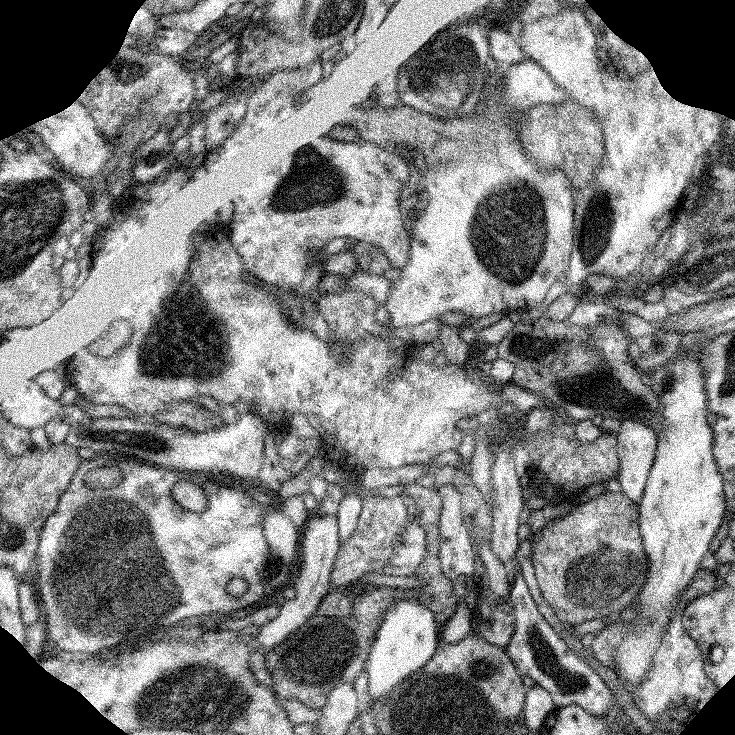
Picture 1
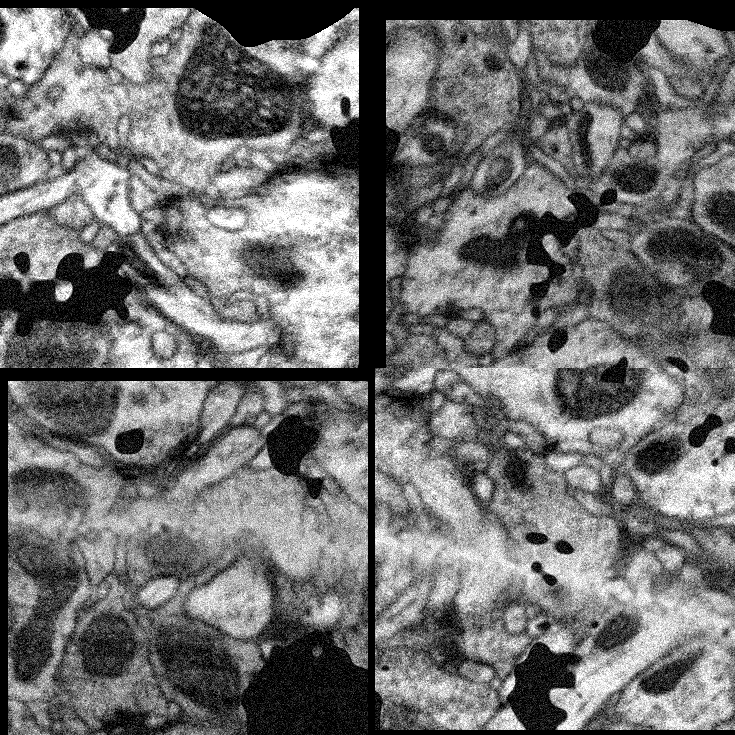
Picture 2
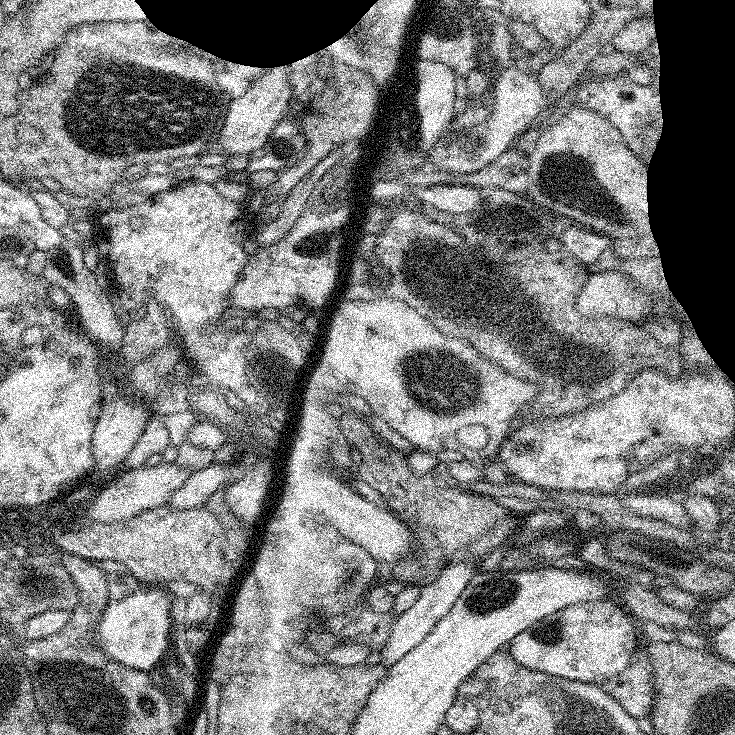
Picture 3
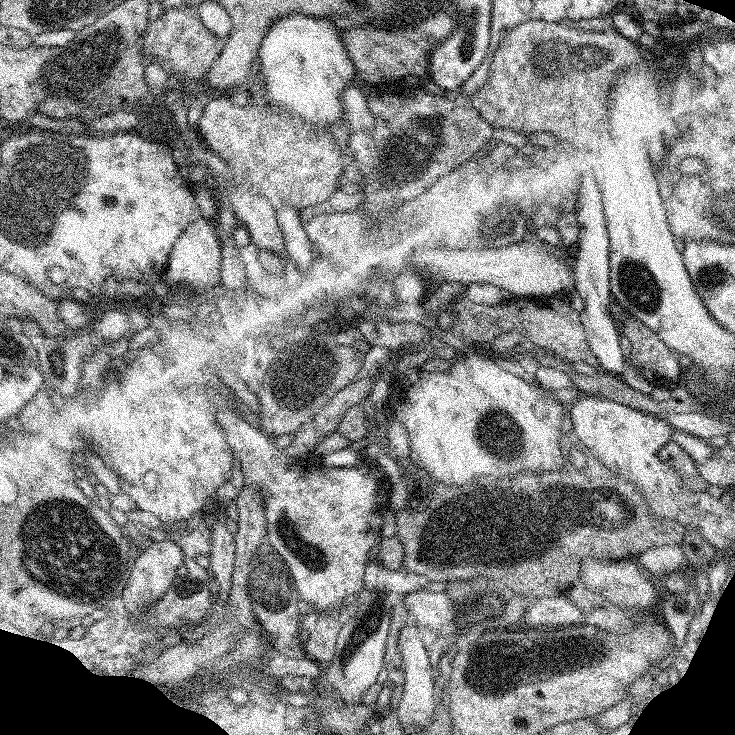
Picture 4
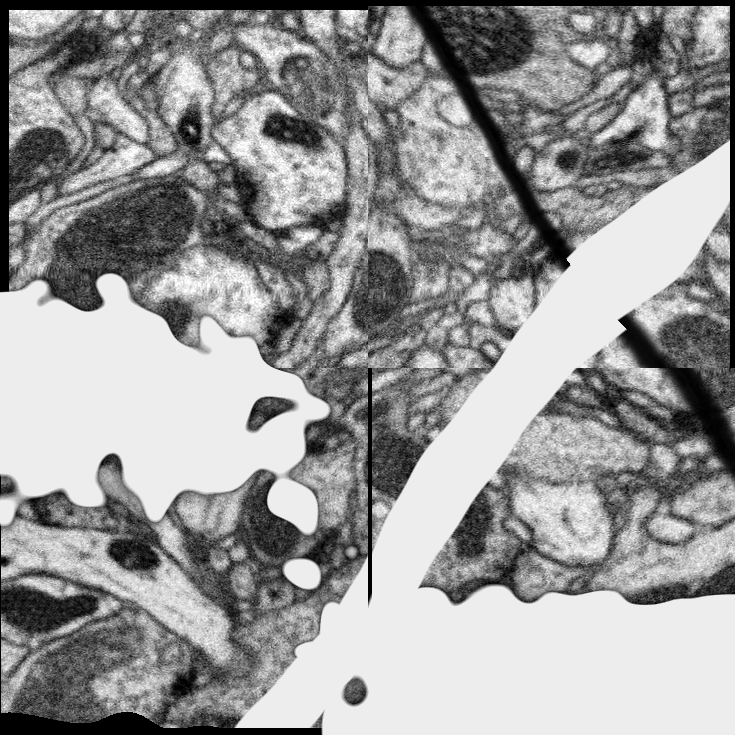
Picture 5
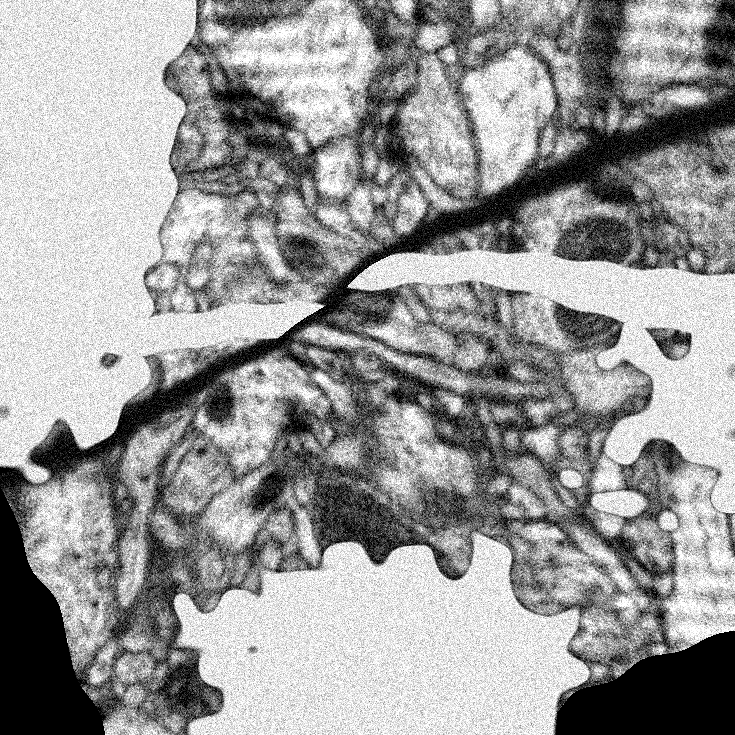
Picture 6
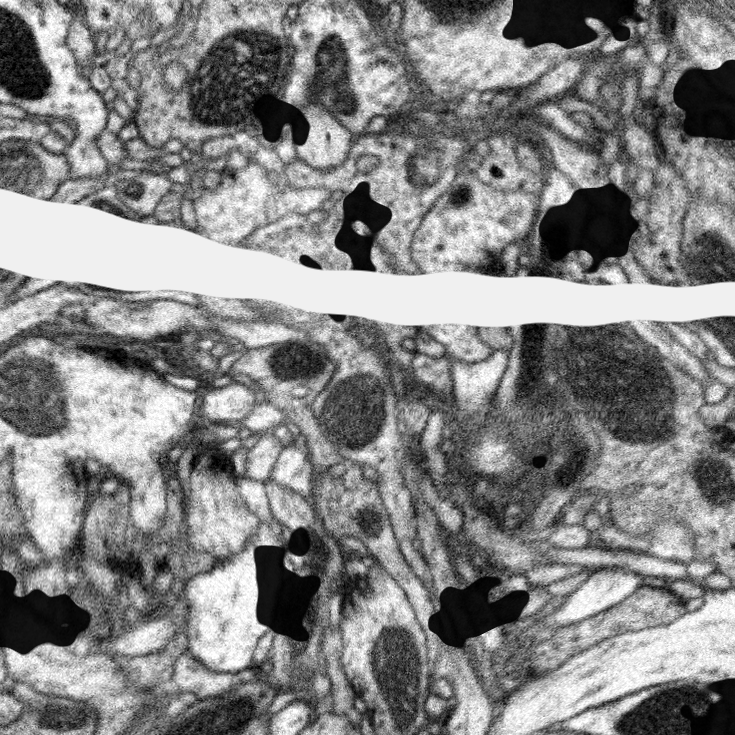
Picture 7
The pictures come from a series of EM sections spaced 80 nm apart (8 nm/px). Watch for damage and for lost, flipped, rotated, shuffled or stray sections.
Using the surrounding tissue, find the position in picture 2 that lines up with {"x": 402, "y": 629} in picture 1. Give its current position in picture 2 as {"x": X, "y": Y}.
{"x": 235, "y": 595}

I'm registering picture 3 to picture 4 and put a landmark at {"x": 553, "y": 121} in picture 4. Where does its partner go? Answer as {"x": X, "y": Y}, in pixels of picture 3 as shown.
{"x": 313, "y": 679}

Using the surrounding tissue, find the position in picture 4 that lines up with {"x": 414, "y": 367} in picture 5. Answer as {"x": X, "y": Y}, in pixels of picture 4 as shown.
{"x": 318, "y": 266}

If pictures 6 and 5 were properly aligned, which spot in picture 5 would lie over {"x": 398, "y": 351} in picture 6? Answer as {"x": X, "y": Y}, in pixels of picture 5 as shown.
{"x": 320, "y": 330}

